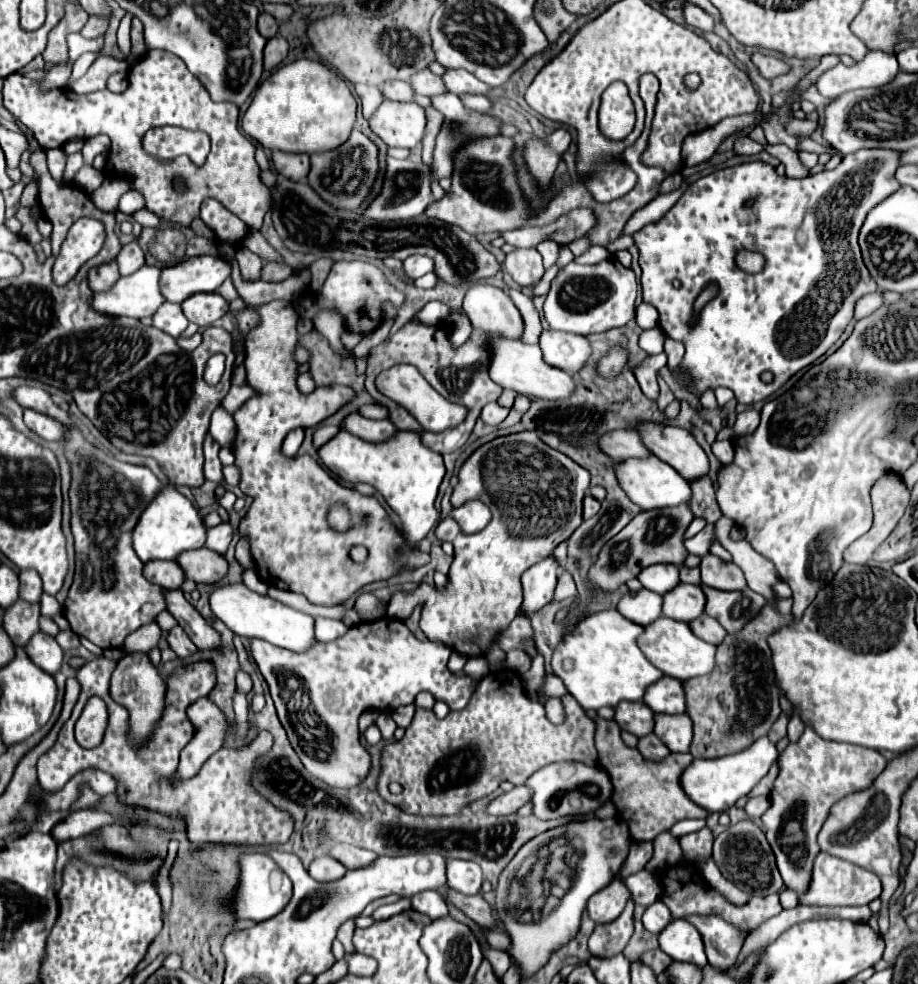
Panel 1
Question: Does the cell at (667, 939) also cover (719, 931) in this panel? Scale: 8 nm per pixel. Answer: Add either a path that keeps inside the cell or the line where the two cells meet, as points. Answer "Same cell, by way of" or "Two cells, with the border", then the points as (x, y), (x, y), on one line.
Two cells, with the border (686, 919), (688, 920), (688, 922), (691, 922), (698, 929), (698, 932), (700, 932), (700, 936), (702, 937), (705, 953), (709, 963)

